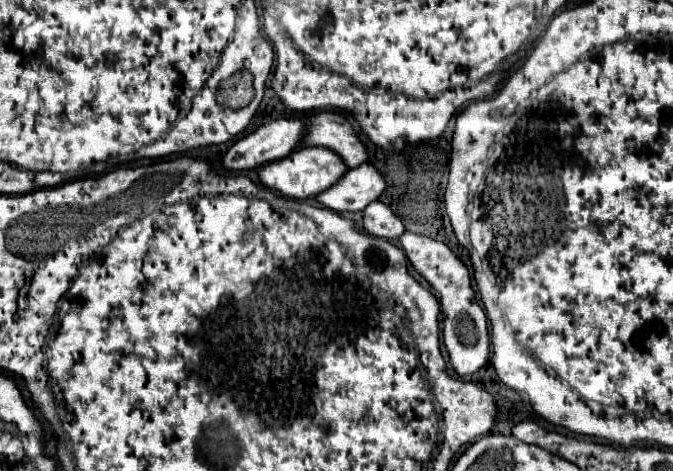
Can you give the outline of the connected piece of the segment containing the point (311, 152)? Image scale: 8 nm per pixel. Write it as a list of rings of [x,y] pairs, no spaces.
[[[302,148],[292,152],[290,156],[284,156],[280,160],[272,160],[270,164],[264,164],[258,170],[258,180],[262,186],[270,188],[270,190],[278,190],[280,194],[288,196],[288,198],[310,198],[314,194],[324,192],[326,188],[330,188],[336,180],[342,178],[342,174],[346,172],[346,164],[338,158],[338,154],[330,152],[328,148]]]

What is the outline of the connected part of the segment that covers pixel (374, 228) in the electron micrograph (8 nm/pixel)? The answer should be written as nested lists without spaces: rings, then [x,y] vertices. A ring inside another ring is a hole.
[[[372,202],[362,210],[362,230],[370,236],[396,240],[402,236],[404,226],[400,218],[382,202]]]

